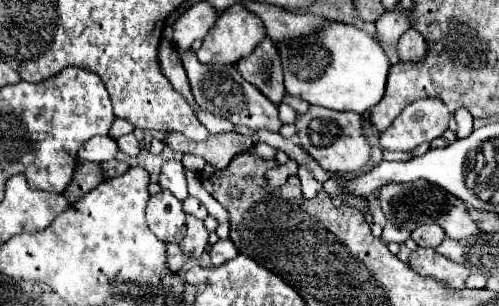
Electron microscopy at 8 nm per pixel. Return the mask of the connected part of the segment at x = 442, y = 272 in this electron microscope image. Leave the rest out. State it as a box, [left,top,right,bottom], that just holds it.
[409,248,469,290]

